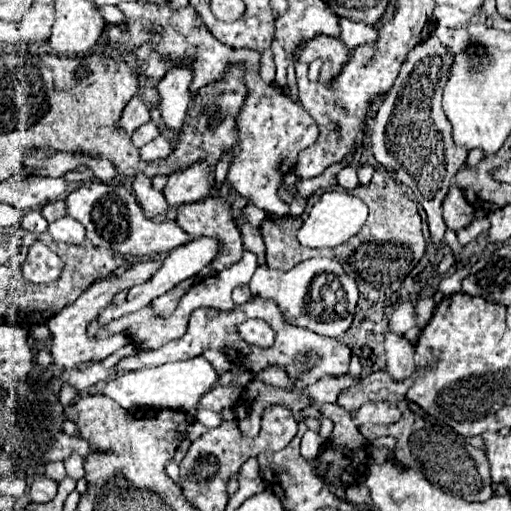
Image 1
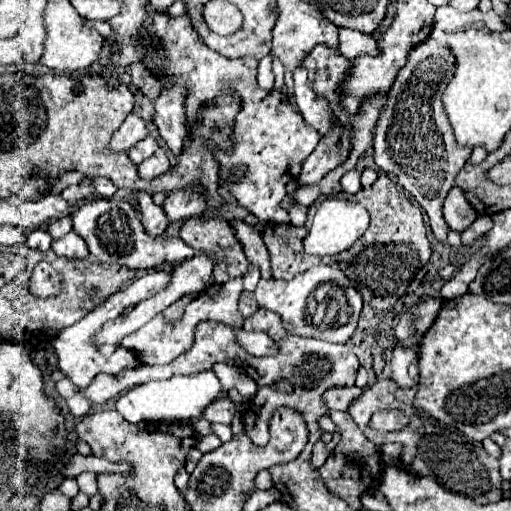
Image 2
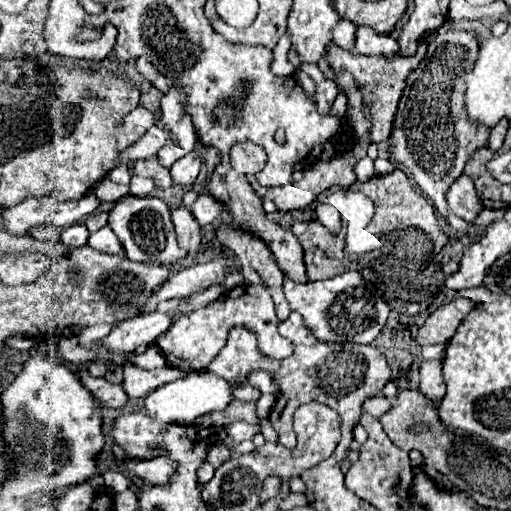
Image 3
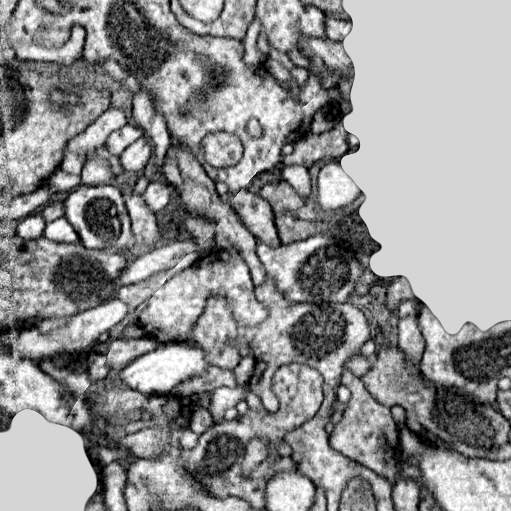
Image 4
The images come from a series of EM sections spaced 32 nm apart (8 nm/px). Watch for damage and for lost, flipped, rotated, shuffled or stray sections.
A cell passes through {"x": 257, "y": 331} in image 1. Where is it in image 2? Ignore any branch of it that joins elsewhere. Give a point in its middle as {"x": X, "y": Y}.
{"x": 258, "y": 344}

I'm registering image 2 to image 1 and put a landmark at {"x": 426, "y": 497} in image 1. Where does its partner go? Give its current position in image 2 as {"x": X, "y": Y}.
{"x": 439, "y": 501}

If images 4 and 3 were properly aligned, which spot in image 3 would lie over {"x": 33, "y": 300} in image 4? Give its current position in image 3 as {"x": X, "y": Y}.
{"x": 73, "y": 308}

